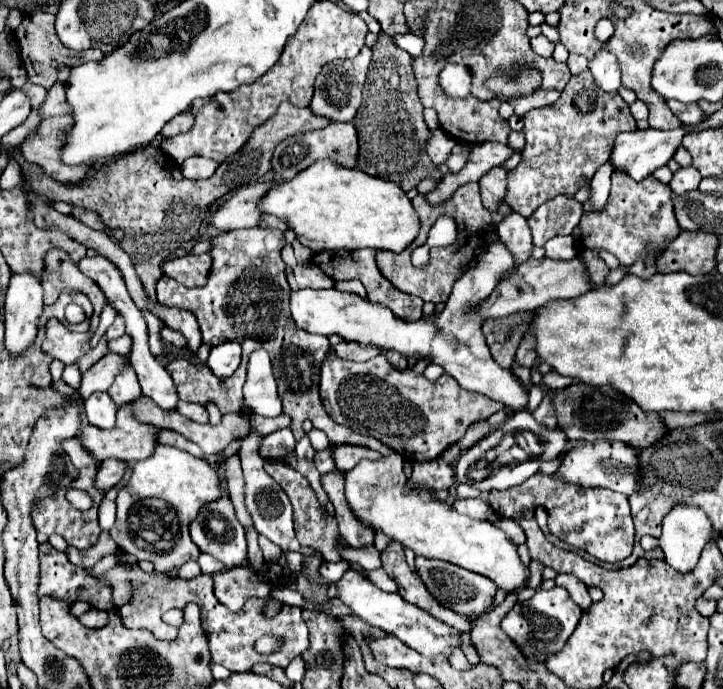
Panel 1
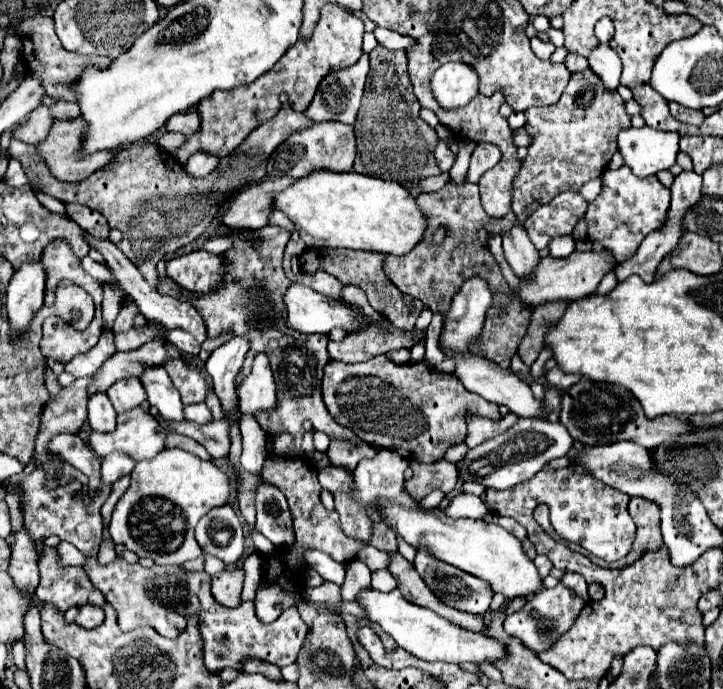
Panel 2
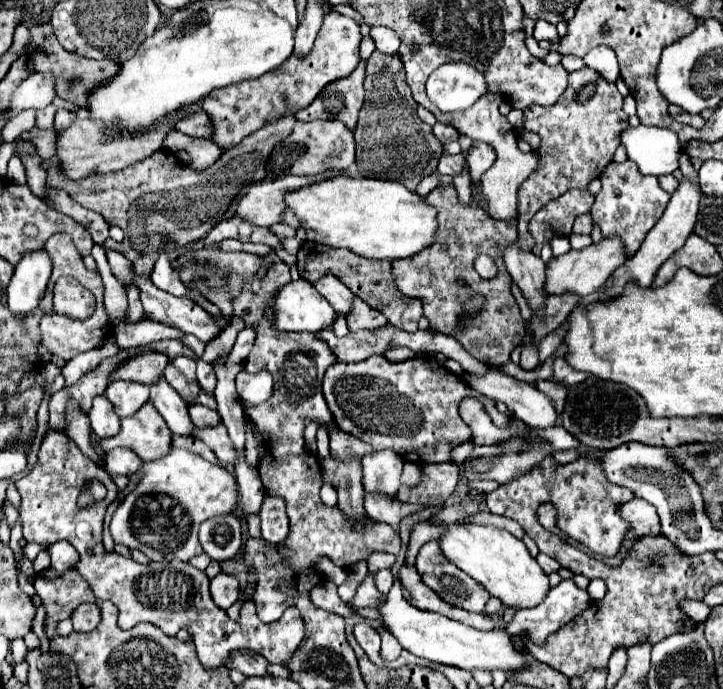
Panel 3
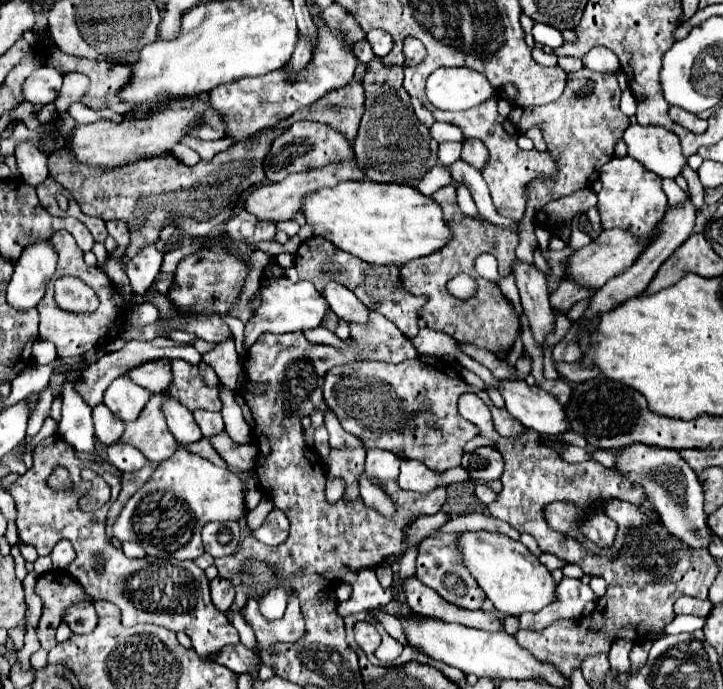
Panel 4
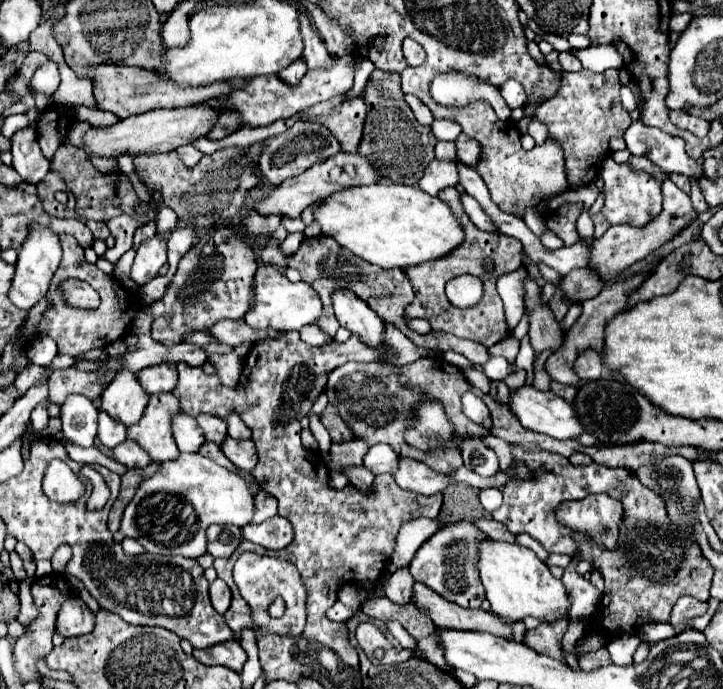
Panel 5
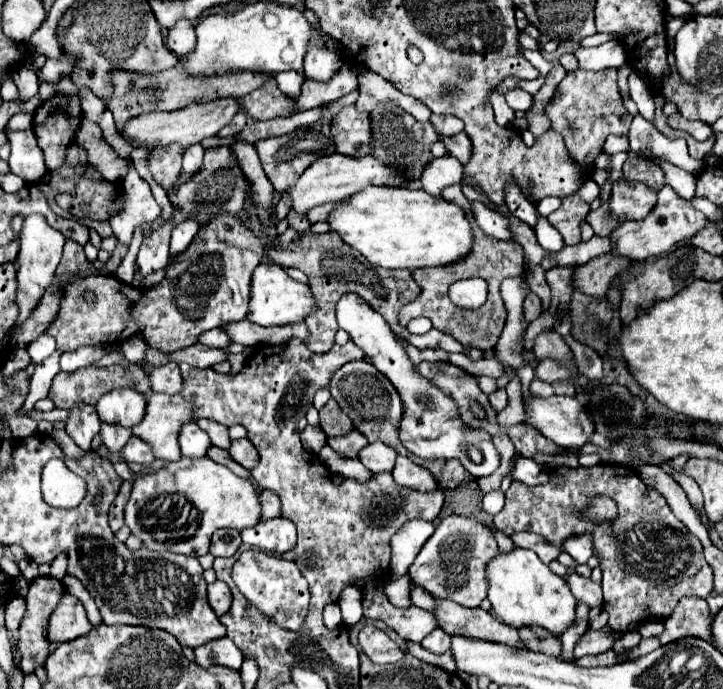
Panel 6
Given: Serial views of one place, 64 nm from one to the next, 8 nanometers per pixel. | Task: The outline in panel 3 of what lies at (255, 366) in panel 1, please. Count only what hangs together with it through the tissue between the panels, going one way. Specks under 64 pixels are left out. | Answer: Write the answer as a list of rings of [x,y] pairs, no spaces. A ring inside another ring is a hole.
[[[266,368],[258,370],[256,374],[248,374],[242,370],[236,376],[236,390],[242,400],[242,406],[250,408],[250,406],[256,406],[256,404],[270,400],[272,384],[274,384],[272,374]]]

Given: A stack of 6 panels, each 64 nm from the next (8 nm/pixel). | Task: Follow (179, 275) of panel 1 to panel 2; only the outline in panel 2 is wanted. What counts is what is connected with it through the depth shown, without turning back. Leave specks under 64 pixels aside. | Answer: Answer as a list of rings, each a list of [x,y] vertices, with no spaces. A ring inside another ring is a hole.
[[[190,252],[166,262],[168,276],[190,292],[210,292],[222,278],[220,254]]]

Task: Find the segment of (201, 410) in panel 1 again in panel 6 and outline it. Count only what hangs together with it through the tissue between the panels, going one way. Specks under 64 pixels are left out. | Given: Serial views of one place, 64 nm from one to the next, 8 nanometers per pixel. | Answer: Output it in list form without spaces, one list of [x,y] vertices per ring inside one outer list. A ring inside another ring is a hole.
[[[200,418],[196,420],[196,424],[210,436],[212,444],[226,450],[230,446],[230,436],[228,436],[228,426],[220,424],[220,422],[214,422],[214,420],[208,420],[208,418]]]

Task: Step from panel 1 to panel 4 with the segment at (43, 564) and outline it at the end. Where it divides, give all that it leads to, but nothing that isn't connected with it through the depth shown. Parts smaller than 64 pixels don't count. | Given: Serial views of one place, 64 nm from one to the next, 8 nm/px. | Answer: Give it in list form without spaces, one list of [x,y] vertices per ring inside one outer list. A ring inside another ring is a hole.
[[[54,570],[38,576],[34,590],[44,604],[42,618],[38,624],[38,640],[42,648],[50,650],[52,646],[56,646],[56,628],[62,622],[64,612],[72,604],[78,604],[78,600],[92,600],[92,598],[88,598],[88,592],[84,592],[82,584],[72,576],[64,574],[64,580],[56,580]]]

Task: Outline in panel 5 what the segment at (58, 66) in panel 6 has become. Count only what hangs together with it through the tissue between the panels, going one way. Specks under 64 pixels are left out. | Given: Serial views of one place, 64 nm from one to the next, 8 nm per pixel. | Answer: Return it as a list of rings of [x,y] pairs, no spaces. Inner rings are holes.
[[[48,60],[46,64],[42,64],[34,72],[34,76],[30,80],[30,90],[32,90],[34,96],[36,94],[52,96],[58,90],[58,86],[60,86],[60,72],[58,72],[56,62],[52,62],[52,60]]]

